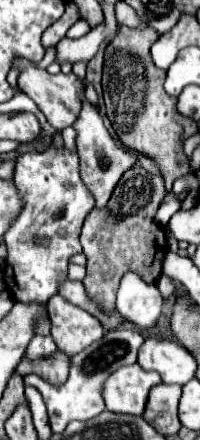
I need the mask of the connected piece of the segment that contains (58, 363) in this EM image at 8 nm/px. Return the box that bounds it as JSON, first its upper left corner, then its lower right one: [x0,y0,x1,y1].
[16,352,68,384]

